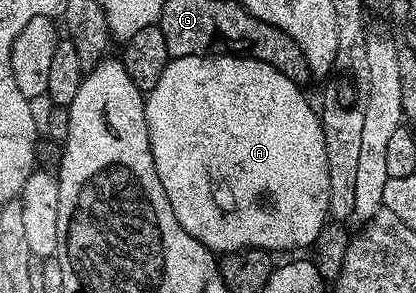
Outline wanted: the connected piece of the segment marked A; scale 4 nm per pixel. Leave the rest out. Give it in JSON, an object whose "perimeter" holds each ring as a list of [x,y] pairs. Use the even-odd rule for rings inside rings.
{"perimeter":[[[209,54],[207,56],[177,56],[169,59],[162,70],[162,78],[153,88],[147,89],[144,109],[146,110],[146,126],[150,136],[150,150],[154,158],[154,166],[158,170],[158,178],[162,182],[162,190],[166,190],[166,198],[170,202],[170,210],[174,210],[174,218],[190,234],[190,238],[198,238],[202,246],[211,252],[223,254],[240,252],[244,248],[265,248],[267,252],[279,254],[287,248],[311,249],[324,225],[329,223],[328,207],[330,206],[330,170],[326,162],[326,138],[322,130],[320,113],[310,101],[304,97],[305,89],[299,84],[290,82],[286,74],[274,70],[261,60],[249,56],[235,54]]]}

